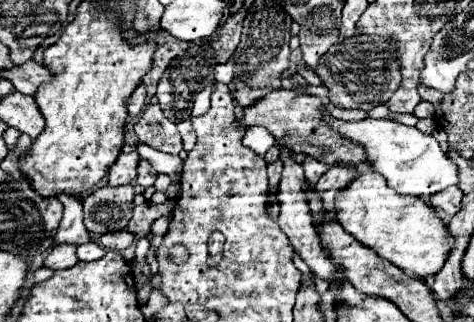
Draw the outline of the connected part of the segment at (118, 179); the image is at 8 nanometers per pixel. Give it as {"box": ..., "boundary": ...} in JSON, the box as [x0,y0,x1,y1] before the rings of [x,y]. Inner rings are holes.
{"box":[108,151,140,185],"boundary":[[[136,151],[120,153],[114,165],[108,169],[108,183],[110,185],[126,185],[136,179],[136,163],[140,161],[140,155]]]}

